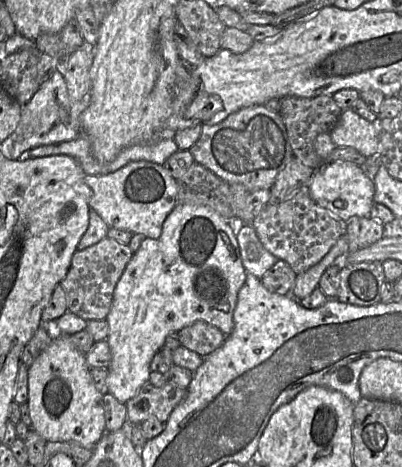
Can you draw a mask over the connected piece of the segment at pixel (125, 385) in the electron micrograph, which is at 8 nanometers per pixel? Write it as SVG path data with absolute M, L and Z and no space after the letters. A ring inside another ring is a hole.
M177 203L165 219L160 237L144 238L116 285L106 317L109 327L106 341L112 355L107 368L108 392L123 404L133 398L148 383L151 360L164 347L167 337L194 322L205 322L217 327L225 336L230 335L238 291L246 277L231 222L207 206Z

